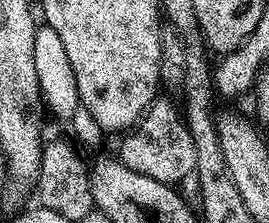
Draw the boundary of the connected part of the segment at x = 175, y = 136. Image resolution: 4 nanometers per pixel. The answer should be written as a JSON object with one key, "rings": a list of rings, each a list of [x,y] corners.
{"rings":[[[157,100],[136,122],[130,135],[120,145],[118,159],[130,171],[146,175],[163,185],[179,186],[179,181],[191,178],[196,172],[194,139],[188,130],[183,112],[168,101]]]}

